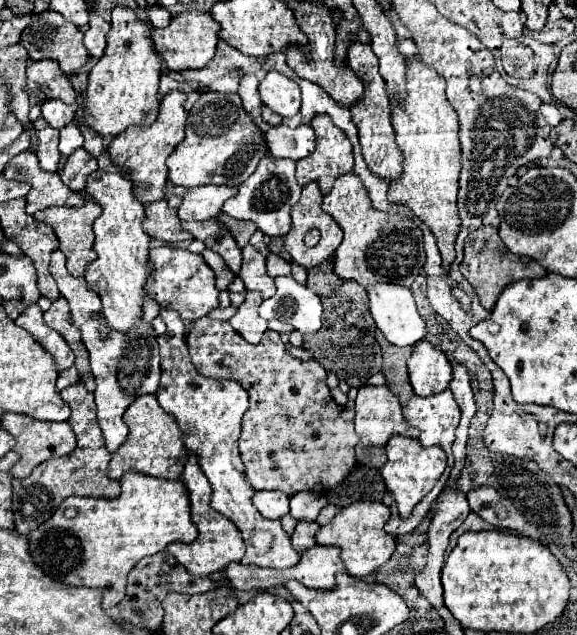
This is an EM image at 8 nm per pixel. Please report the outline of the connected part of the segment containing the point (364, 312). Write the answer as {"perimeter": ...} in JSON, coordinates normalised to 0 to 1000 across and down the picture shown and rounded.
{"perimeter":[[[581,402],[532,427],[532,452],[553,465],[560,480],[560,515],[549,524],[525,528],[525,546],[567,581],[581,584],[608,609],[629,609],[633,600],[660,584],[660,546],[650,537],[650,506],[636,487],[636,458],[619,443],[584,436],[577,427]]]}

